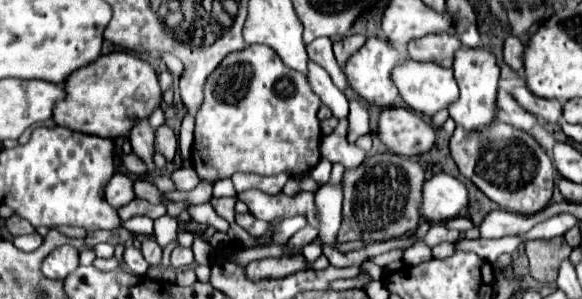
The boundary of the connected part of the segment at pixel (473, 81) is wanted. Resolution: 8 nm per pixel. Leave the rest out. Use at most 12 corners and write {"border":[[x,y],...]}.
{"border":[[461,48],[453,62],[465,130],[497,122],[499,66],[487,50]]}

